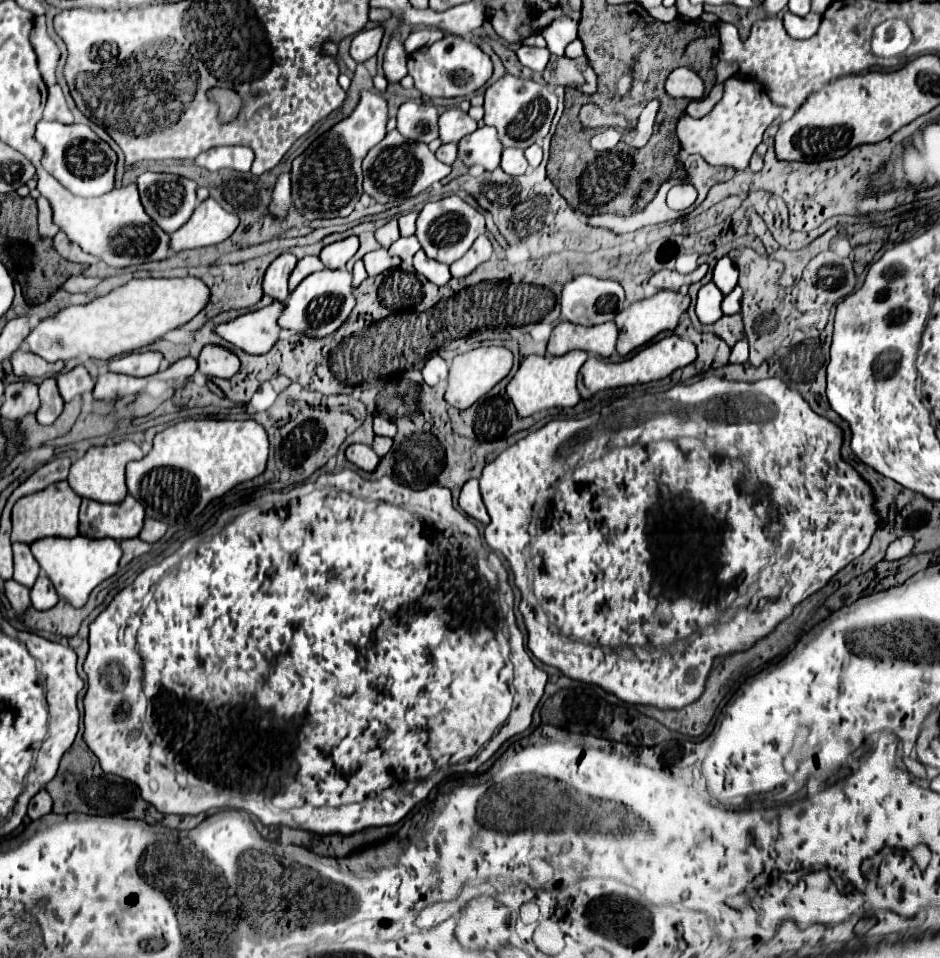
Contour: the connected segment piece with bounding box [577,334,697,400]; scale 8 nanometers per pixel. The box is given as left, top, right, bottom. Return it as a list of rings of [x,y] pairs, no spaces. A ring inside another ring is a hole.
[[[667,336],[655,344],[649,344],[647,348],[639,350],[635,356],[623,360],[623,362],[603,362],[603,358],[589,358],[587,364],[581,368],[579,372],[579,394],[583,400],[591,398],[593,394],[597,394],[599,390],[607,390],[607,388],[619,388],[619,386],[631,386],[631,384],[643,384],[643,382],[653,382],[653,380],[661,380],[665,376],[669,376],[673,370],[683,368],[687,364],[691,364],[695,360],[697,352],[693,348],[693,342],[681,338],[681,336]]]

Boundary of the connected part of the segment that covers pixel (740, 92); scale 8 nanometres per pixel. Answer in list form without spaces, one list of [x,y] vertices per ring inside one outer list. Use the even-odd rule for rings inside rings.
[[[729,78],[725,82],[725,94],[721,102],[703,118],[695,120],[683,116],[677,122],[677,136],[681,140],[683,154],[699,154],[711,166],[731,166],[735,170],[747,170],[755,148],[763,142],[763,132],[783,114],[783,106],[773,104],[763,88],[753,78]]]

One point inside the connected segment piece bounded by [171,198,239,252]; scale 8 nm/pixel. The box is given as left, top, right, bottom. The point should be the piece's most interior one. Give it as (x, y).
(210, 224)

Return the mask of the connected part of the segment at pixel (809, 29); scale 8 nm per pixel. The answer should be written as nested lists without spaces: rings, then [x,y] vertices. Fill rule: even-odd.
[[[785,12],[785,30],[787,30],[787,34],[789,36],[793,36],[793,38],[801,38],[801,40],[805,40],[805,38],[811,38],[811,36],[815,36],[817,34],[817,30],[819,30],[819,14],[807,14],[805,18],[801,18],[801,16],[795,16],[795,14],[791,14],[791,12]]]

